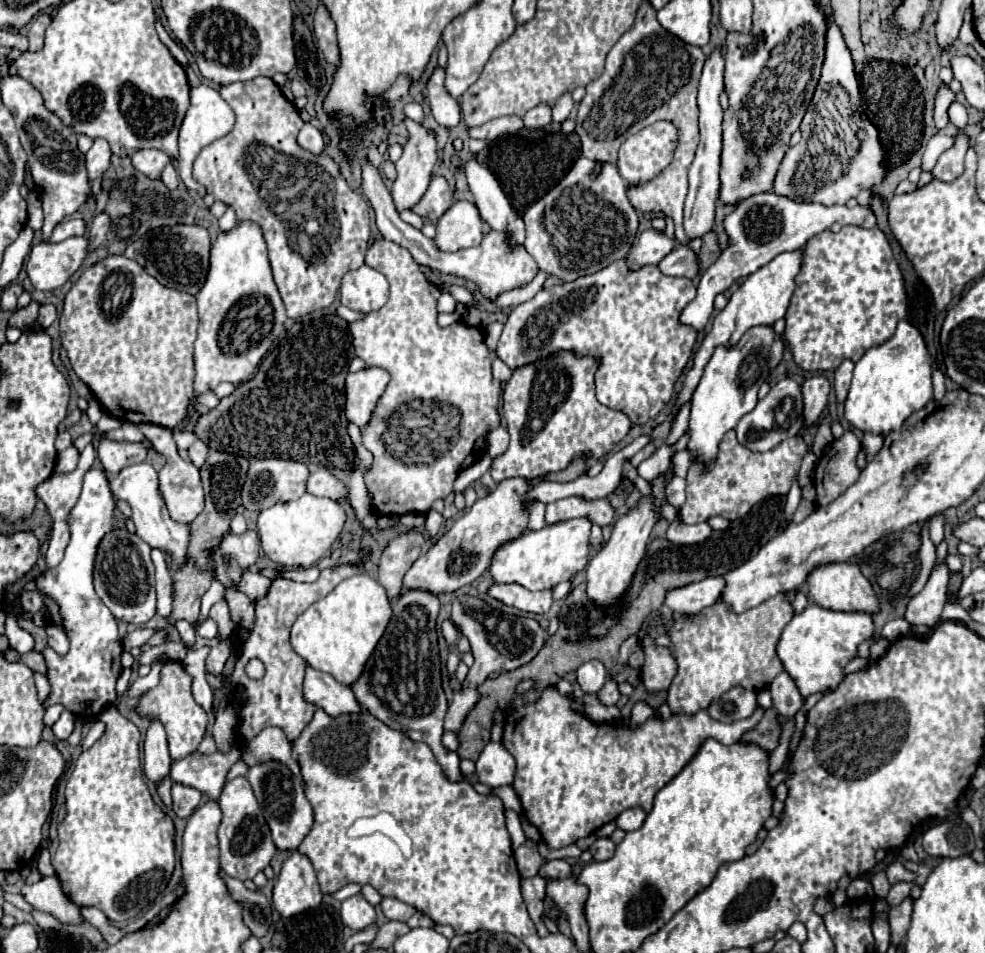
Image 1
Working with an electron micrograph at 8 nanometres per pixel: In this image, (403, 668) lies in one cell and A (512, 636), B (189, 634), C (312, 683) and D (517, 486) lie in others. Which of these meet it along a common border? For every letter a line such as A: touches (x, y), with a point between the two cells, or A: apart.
A: touches (444, 718)
B: apart
C: touches (355, 697)
D: touches (422, 590)

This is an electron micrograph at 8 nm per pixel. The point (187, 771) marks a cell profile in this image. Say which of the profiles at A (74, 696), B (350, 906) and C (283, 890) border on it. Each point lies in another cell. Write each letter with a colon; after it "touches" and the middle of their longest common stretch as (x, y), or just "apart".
A: apart
B: apart
C: apart

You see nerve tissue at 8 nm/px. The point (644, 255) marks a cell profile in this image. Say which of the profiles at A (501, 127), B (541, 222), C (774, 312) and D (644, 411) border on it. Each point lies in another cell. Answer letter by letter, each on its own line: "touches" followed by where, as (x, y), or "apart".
A: apart
B: touches (632, 243)
C: apart
D: touches (639, 268)

